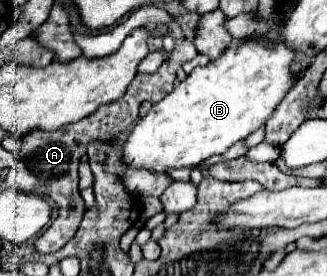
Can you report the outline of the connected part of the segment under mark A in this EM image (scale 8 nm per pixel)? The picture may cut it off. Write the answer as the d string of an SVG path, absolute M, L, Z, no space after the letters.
M183 38L181 40L181 48L175 48L171 54L169 62L163 62L163 66L155 72L155 74L137 74L133 78L133 84L129 84L125 96L121 96L121 100L115 100L113 104L105 104L101 108L97 108L97 112L93 112L93 116L85 116L85 120L67 124L65 128L57 130L57 132L31 132L23 138L21 144L21 152L17 156L17 160L37 178L33 182L23 180L21 184L17 184L19 190L31 192L31 194L39 194L39 196L47 196L51 198L57 206L59 206L59 216L55 220L55 224L51 224L41 238L37 238L35 242L35 250L39 254L51 254L61 250L77 232L79 224L81 224L81 216L85 214L87 206L79 194L79 174L77 174L77 164L79 158L87 152L87 144L93 140L111 140L117 138L125 128L131 126L131 120L137 120L139 114L139 106L143 100L149 102L159 102L163 100L171 90L173 90L173 82L175 82L175 72L191 58L197 56L195 46L191 44L191 40Z

